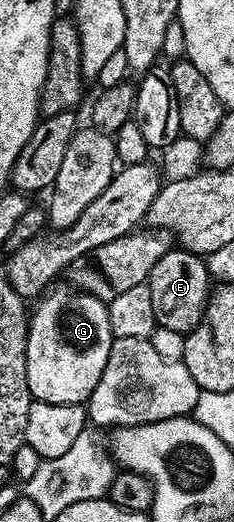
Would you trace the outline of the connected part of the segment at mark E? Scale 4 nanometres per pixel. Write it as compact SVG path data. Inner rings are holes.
M179 246L173 247L150 270L147 286L150 298L154 302L154 314L157 325L166 330L178 330L182 333L192 332L204 316L210 295L210 273L207 263L197 253L189 252Z

